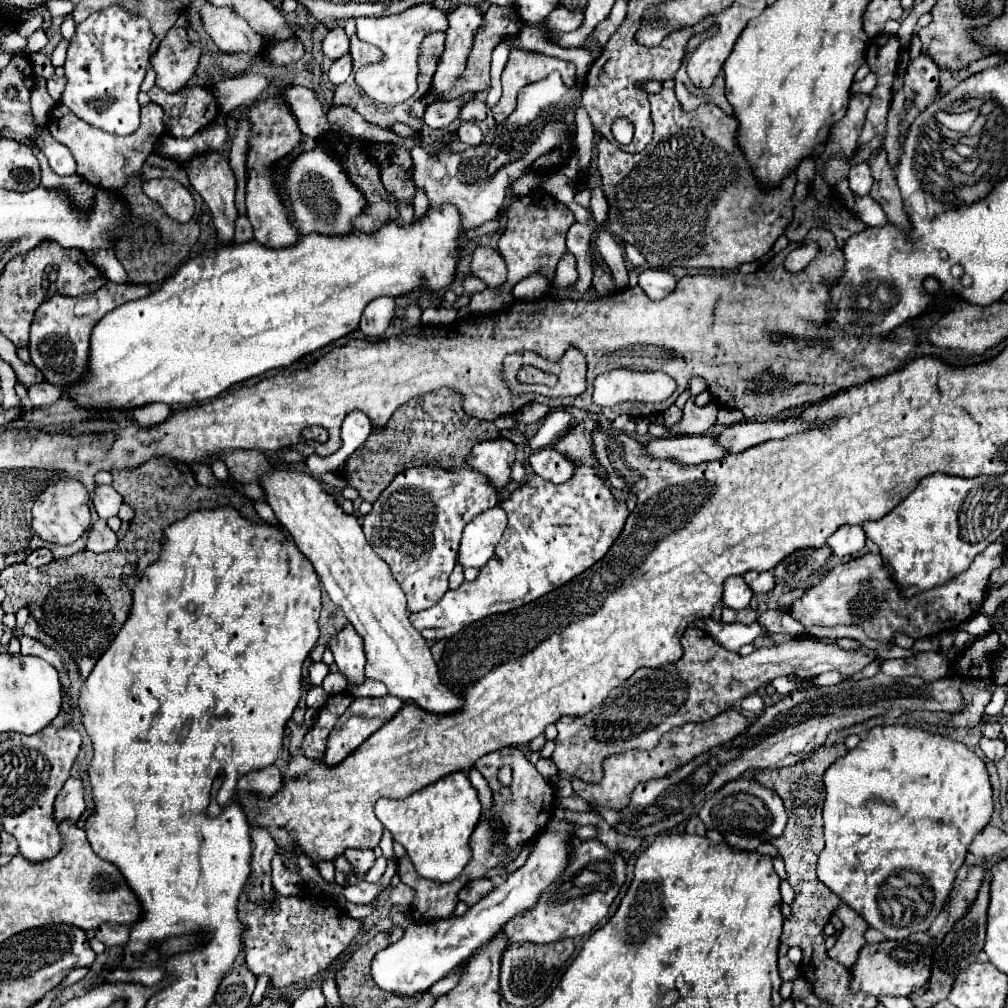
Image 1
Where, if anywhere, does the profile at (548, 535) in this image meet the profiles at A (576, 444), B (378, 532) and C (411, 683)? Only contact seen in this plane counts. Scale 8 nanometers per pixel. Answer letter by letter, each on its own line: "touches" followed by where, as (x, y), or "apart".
A: touches (595, 472)
B: touches (430, 606)
C: touches (418, 630)

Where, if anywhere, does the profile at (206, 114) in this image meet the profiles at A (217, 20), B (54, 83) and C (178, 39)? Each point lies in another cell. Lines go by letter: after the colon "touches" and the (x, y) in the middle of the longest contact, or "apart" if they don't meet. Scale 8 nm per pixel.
A: apart
B: apart
C: touches (171, 92)

